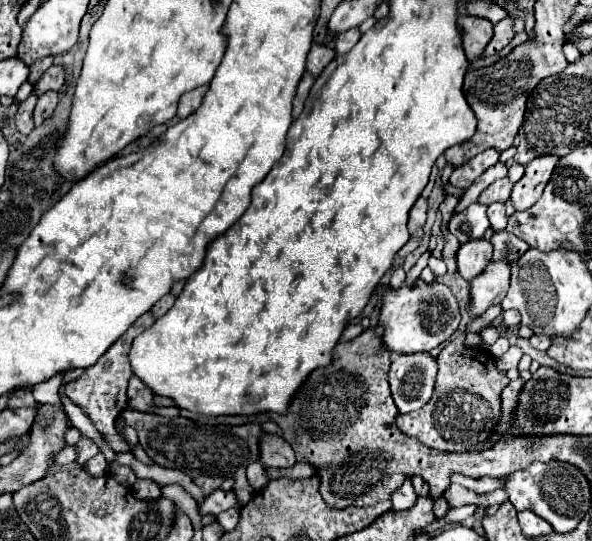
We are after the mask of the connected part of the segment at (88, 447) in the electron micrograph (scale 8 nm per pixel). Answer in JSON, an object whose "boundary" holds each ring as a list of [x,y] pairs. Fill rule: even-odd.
{"boundary":[[[81,438],[79,440],[79,444],[77,444],[77,448],[79,448],[79,458],[77,458],[77,462],[79,464],[83,464],[83,462],[87,462],[91,456],[95,456],[97,452],[99,452],[99,448],[97,448],[97,444],[93,442],[93,440],[89,440],[89,438]]]}

